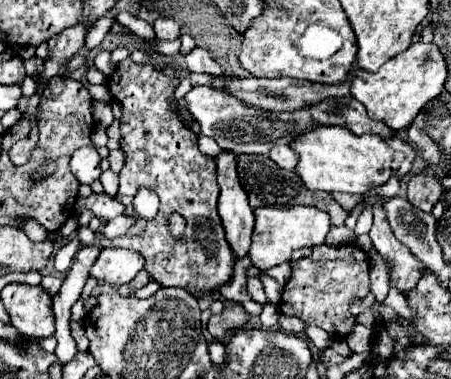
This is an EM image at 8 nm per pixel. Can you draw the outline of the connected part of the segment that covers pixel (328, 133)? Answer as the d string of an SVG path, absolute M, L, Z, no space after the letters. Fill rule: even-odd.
M315 126L309 132L301 134L297 140L293 140L293 144L289 146L299 156L295 170L301 176L303 184L309 190L325 192L365 194L371 188L385 184L393 174L399 178L405 176L415 160L415 148L411 144L405 144L397 136L393 136L387 144L375 134L357 136L343 126Z

